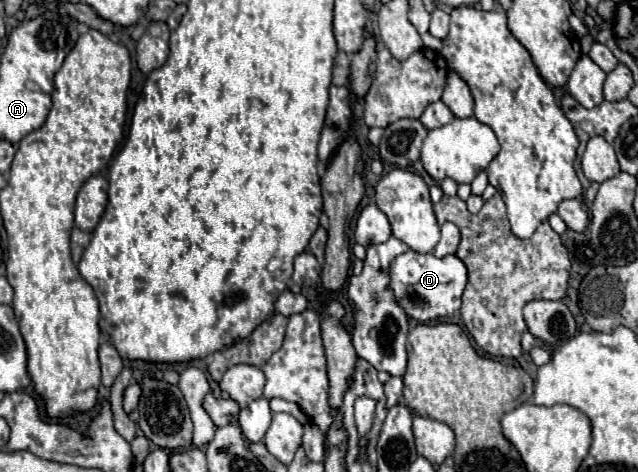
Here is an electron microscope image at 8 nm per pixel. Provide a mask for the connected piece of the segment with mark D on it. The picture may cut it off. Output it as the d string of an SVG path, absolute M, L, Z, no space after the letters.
M409 250L389 264L387 274L389 288L395 294L395 302L407 312L411 320L429 322L451 316L461 308L461 296L467 284L467 268L453 254L445 258L435 258L433 254L419 254Z

